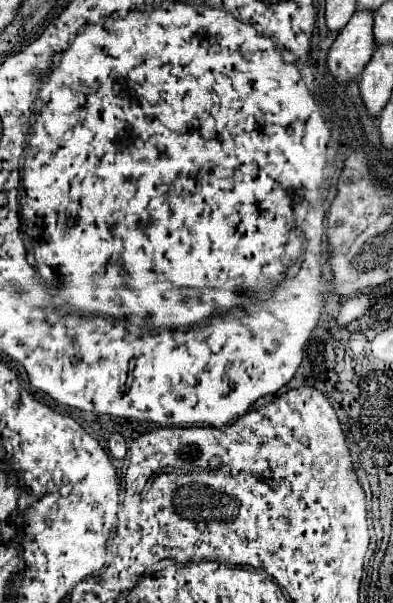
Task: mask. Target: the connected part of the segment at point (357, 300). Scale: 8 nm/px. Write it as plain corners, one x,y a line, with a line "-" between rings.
360,292
360,294
352,296
352,298
346,298
346,300
342,302
342,308
340,308
338,324
340,324
340,326
350,324
352,320
360,318
368,308
370,308
370,298
368,298
368,294
362,294
362,292

